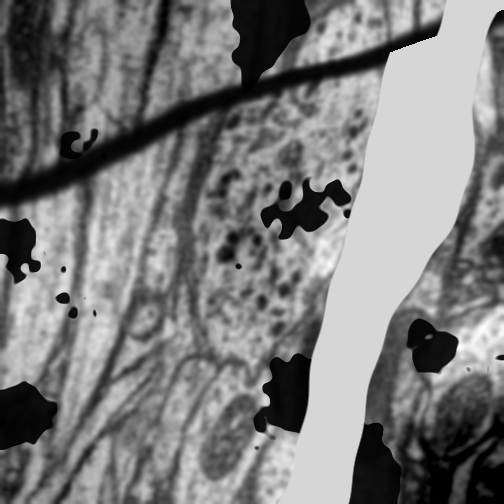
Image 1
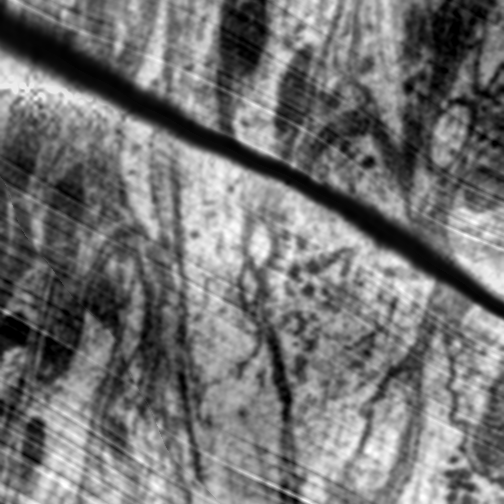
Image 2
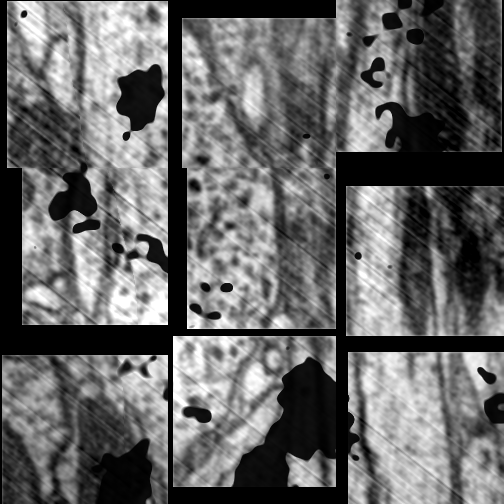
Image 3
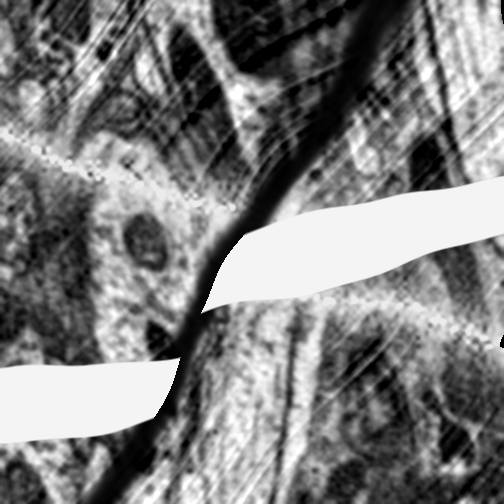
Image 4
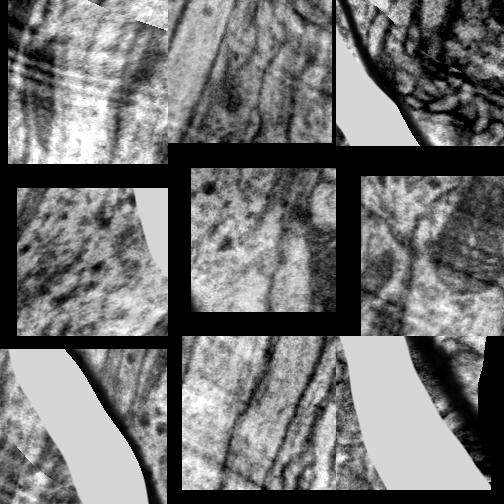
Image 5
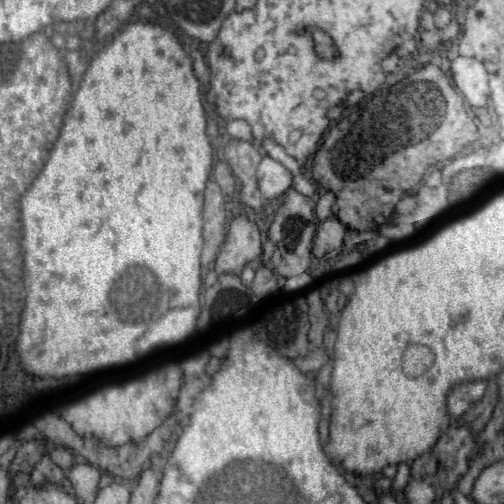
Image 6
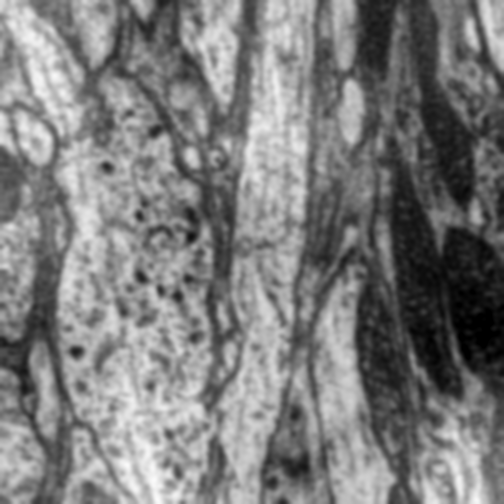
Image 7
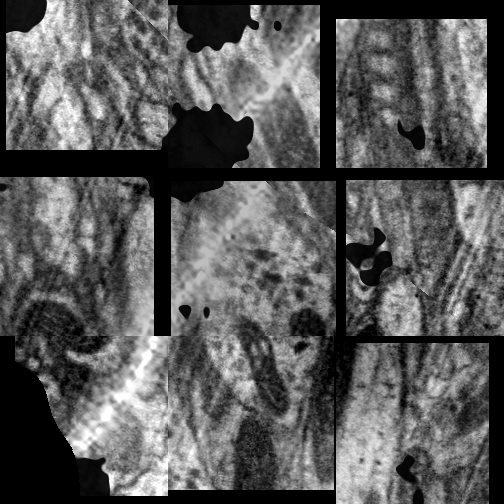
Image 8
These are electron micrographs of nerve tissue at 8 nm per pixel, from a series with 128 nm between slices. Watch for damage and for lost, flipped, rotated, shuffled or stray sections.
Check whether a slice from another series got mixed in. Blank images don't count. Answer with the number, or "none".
6

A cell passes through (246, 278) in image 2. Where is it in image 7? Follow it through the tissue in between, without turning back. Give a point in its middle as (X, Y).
(229, 349)

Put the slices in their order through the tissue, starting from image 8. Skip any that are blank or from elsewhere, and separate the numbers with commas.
8, 4, 2, 7, 3, 5, 1

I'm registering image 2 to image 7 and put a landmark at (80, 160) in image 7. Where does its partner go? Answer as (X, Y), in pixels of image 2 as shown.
(406, 144)

